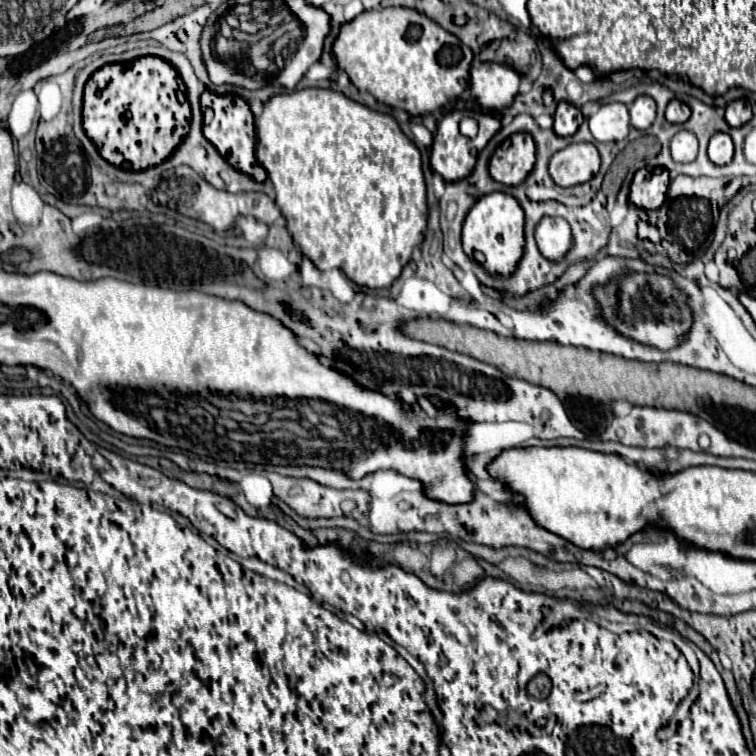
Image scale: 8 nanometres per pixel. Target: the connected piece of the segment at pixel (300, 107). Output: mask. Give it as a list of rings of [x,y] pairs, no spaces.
[[[303,89],[293,93],[283,93],[263,107],[261,117],[257,117],[257,161],[267,171],[269,179],[275,187],[275,203],[279,205],[283,217],[287,219],[287,229],[295,241],[295,245],[301,249],[301,253],[319,269],[319,271],[331,271],[341,269],[353,283],[367,289],[385,289],[391,287],[391,283],[401,275],[401,269],[411,261],[413,249],[421,247],[425,239],[427,229],[427,195],[425,195],[425,179],[421,171],[421,155],[415,143],[401,131],[397,121],[391,115],[383,115],[377,111],[367,109],[361,103],[355,103],[347,99],[343,93],[331,91],[331,89]]]

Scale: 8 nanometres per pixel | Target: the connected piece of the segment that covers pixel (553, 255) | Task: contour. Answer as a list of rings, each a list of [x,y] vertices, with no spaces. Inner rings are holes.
[[[543,217],[535,229],[535,239],[541,255],[553,263],[559,263],[573,247],[571,227],[561,217]]]

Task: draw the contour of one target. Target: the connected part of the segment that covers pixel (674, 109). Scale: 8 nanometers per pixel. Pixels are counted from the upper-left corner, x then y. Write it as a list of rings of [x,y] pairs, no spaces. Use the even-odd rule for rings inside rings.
[[[673,99],[667,105],[667,121],[671,121],[671,123],[685,123],[689,117],[691,117],[691,109],[683,101]]]

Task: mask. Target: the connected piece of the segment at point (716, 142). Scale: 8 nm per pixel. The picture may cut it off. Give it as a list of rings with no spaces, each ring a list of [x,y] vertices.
[[[715,133],[709,141],[707,153],[709,153],[709,159],[715,165],[727,165],[733,159],[733,153],[735,153],[731,137],[727,133]]]

